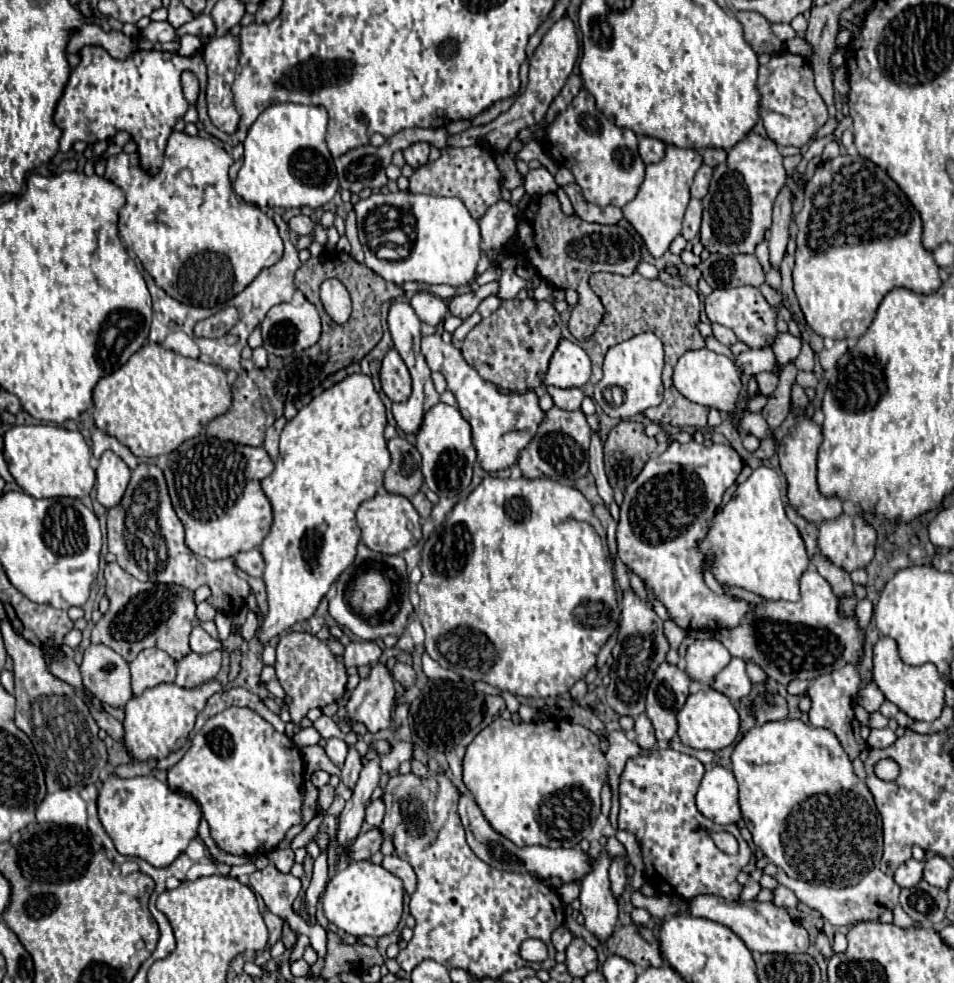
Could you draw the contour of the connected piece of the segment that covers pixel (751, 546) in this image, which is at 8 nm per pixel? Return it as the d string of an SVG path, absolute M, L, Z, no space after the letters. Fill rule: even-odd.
M768 466L756 468L746 482L738 484L736 494L730 498L730 502L726 506L722 506L722 510L720 508L716 510L706 536L698 542L698 548L702 550L704 558L710 558L710 554L714 556L712 576L720 584L744 588L748 592L754 592L754 594L766 598L766 600L796 602L800 598L798 580L800 580L802 572L808 568L810 560L808 560L804 540L802 540L798 528L788 520L788 516L784 512L780 488L778 488L778 474Z

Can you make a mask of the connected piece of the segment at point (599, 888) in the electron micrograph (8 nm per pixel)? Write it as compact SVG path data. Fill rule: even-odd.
M610 856L596 858L594 870L582 880L580 884L580 912L584 914L584 926L600 940L606 942L606 938L614 932L618 922L618 904L610 890L608 880L608 866Z

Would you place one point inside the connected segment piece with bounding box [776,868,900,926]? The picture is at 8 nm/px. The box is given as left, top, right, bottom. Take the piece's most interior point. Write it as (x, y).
(874, 894)

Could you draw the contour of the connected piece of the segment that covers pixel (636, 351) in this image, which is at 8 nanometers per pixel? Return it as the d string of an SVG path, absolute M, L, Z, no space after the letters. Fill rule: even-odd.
M652 332L638 334L630 340L624 340L612 346L604 358L604 376L596 384L596 396L600 396L602 392L602 402L600 400L596 402L610 418L632 418L636 414L642 414L650 406L658 406L662 402L662 392L664 392L662 366L664 366L662 342ZM612 386L618 386L624 390L624 400L620 406L614 406L612 402L604 402L604 392L610 390Z

